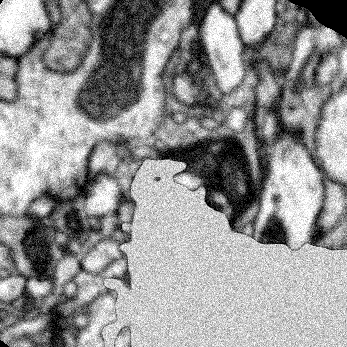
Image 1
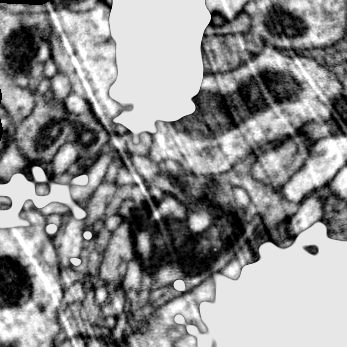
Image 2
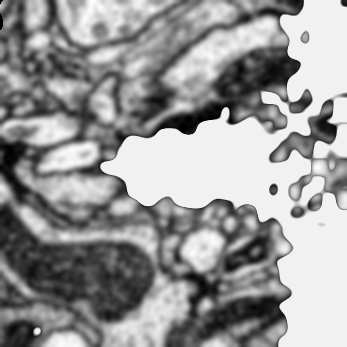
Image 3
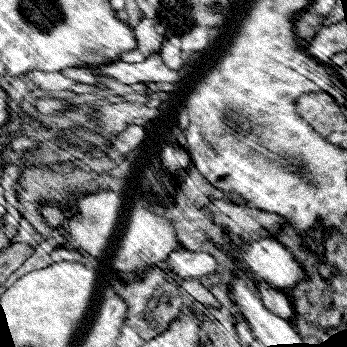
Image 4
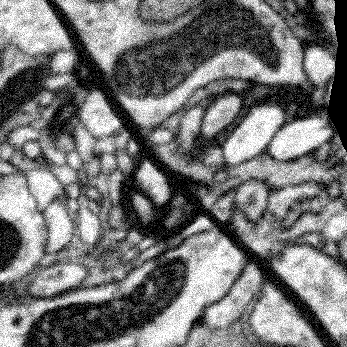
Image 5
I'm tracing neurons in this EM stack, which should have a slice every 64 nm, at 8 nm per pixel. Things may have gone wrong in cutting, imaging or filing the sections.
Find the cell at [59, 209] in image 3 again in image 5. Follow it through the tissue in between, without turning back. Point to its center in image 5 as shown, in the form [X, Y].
[223, 110]

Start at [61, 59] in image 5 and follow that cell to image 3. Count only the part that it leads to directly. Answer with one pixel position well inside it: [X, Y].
[203, 304]

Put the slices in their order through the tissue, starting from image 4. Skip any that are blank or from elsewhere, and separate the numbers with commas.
4, 2, 1, 5, 3

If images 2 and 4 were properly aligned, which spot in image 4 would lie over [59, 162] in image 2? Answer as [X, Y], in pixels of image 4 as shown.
[189, 36]

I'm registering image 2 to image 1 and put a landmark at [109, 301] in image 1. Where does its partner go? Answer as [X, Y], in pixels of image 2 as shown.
[38, 219]

